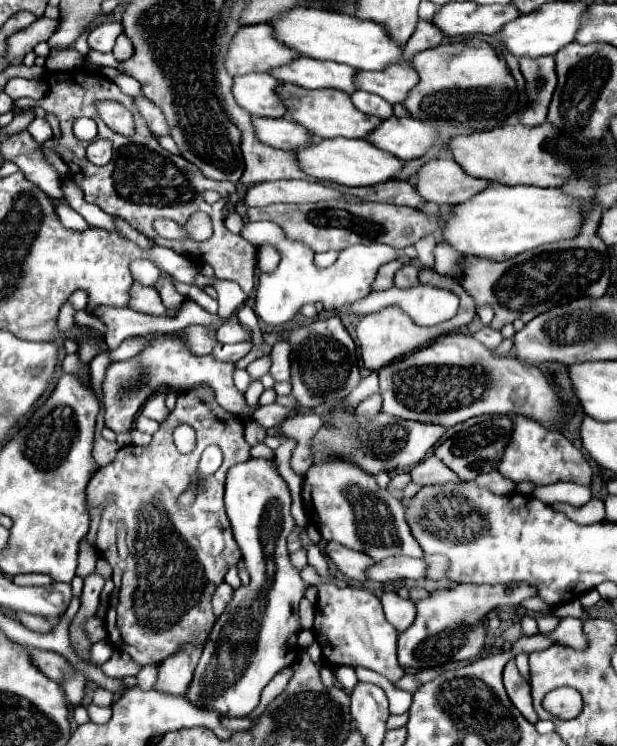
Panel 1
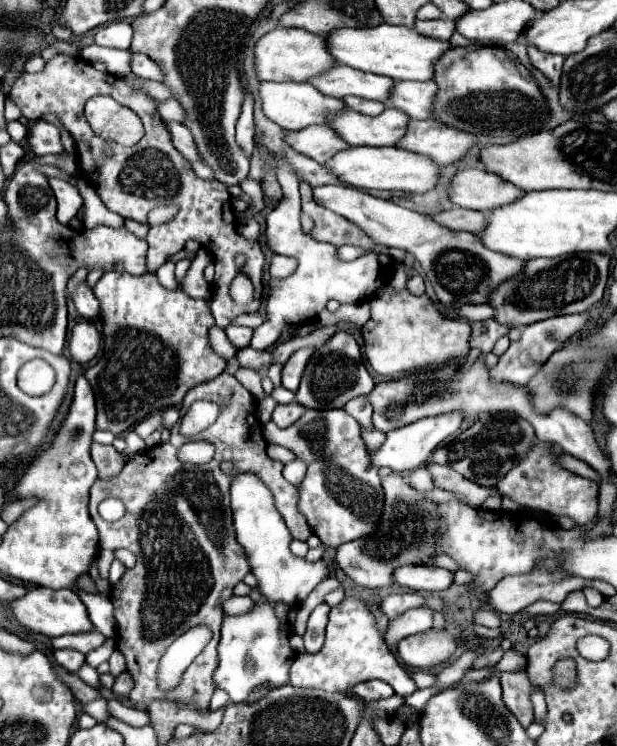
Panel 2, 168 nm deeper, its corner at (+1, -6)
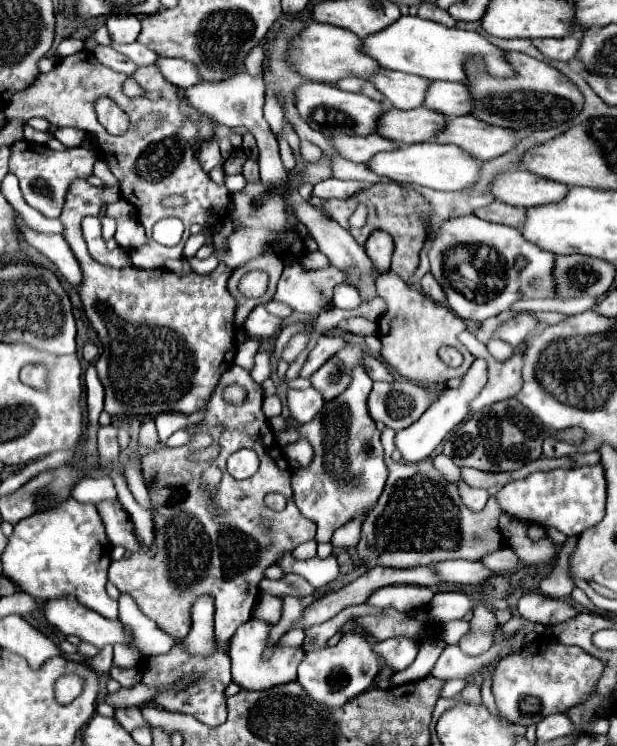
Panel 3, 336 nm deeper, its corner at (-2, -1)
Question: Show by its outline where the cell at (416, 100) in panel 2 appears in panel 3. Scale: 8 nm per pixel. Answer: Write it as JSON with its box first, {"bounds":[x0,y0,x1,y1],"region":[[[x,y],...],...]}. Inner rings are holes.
{"bounds":[424,80,474,116],"region":[[[446,80],[430,84],[424,106],[446,116],[466,116],[474,112],[472,94],[468,92],[468,86]]]}

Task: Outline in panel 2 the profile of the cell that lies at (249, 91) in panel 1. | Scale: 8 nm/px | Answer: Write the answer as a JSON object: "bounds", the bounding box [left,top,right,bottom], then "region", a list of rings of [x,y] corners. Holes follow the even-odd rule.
{"bounds":[259,81,345,131],"region":[[[265,81],[259,87],[259,97],[263,103],[265,117],[287,131],[299,131],[299,129],[309,127],[309,125],[325,125],[325,121],[333,113],[337,113],[337,109],[345,107],[345,103],[341,99],[327,97],[327,95],[319,93],[317,89],[313,89],[313,85],[297,83],[297,81],[283,81],[283,83]]]}

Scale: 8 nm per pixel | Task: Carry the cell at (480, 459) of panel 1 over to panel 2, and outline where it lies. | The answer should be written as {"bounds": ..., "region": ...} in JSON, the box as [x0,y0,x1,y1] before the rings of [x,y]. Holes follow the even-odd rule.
{"bounds":[433,413,535,487],"region":[[[495,413],[495,415],[481,415],[465,429],[455,431],[447,437],[433,453],[433,463],[447,465],[461,473],[465,479],[481,485],[481,487],[495,487],[497,481],[513,467],[517,461],[529,451],[535,441],[533,427],[517,415],[511,413]]]}

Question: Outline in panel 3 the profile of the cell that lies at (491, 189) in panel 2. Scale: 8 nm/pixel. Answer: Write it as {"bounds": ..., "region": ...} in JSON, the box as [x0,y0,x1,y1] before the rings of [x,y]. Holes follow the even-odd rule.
{"bounds":[492,170,568,208],"region":[[[528,170],[500,174],[500,178],[492,184],[492,194],[496,200],[522,208],[556,204],[568,194],[568,190],[568,184],[542,178]]]}

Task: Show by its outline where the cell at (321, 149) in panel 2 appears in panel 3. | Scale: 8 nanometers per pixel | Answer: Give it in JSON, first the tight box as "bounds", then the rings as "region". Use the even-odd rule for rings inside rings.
{"bounds":[332,134,398,162],"region":[[[380,134],[372,136],[336,136],[332,138],[336,150],[340,156],[352,160],[352,162],[368,162],[376,152],[388,152],[398,148],[398,142],[392,142]]]}

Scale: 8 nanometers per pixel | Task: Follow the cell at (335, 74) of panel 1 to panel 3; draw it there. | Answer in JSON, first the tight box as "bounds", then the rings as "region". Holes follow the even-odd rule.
{"bounds":[370,70,430,110],"region":[[[380,70],[370,80],[380,86],[380,92],[388,98],[388,102],[400,110],[412,110],[422,106],[426,90],[430,86],[430,80],[396,70]]]}

